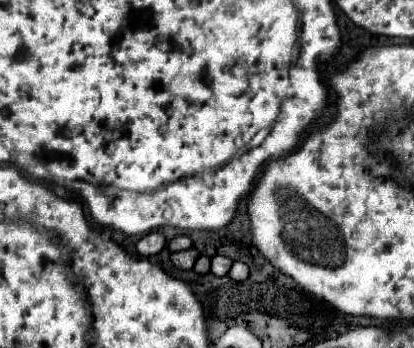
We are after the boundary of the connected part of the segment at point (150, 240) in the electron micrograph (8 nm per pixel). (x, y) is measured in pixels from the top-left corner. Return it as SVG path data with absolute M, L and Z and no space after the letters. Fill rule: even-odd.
M149 232L137 242L137 252L141 256L153 256L153 254L159 254L163 246L165 246L165 236L159 232Z

